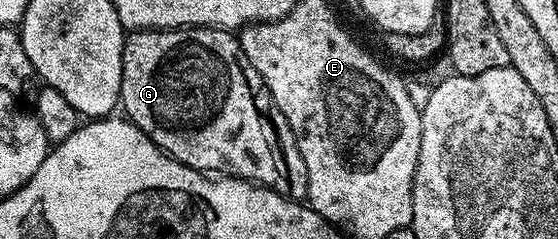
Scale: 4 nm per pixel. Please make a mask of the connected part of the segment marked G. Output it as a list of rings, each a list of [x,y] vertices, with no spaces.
[[[168,27],[133,31],[123,40],[121,107],[126,118],[181,165],[204,173],[249,179],[287,199],[306,200],[307,170],[289,129],[289,121],[277,109],[261,73],[249,65],[238,38],[221,27]]]

